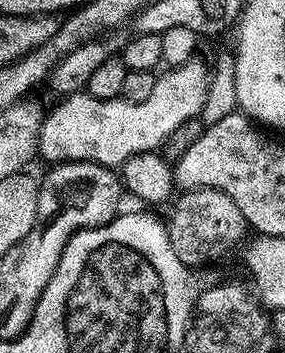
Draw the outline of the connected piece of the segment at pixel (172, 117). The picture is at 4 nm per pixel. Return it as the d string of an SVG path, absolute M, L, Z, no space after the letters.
M194 58L183 66L162 71L155 90L151 90L151 98L143 102L132 104L120 98L100 100L88 90L66 96L42 119L41 133L37 135L40 159L50 160L53 166L83 162L120 166L135 154L160 149L171 130L200 117L207 101L209 77L210 71L207 66L205 70L201 58Z

